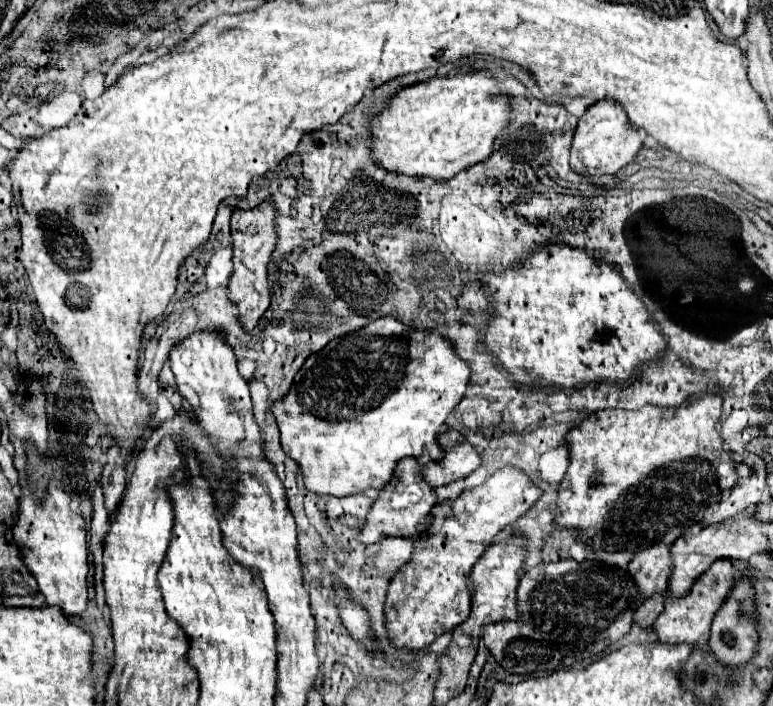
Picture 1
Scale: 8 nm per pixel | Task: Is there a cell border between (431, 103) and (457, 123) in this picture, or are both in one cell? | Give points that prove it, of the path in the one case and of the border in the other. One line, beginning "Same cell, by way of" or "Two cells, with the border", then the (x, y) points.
Same cell, by way of (455, 119)

